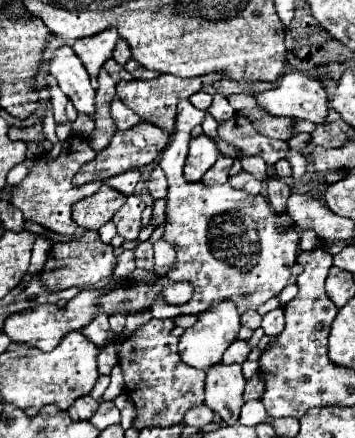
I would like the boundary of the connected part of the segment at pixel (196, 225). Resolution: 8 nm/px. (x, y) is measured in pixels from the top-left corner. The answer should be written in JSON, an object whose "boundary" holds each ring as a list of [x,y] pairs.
{"boundary":[[[181,99],[177,103],[177,121],[171,141],[159,159],[159,165],[169,179],[167,225],[163,239],[177,251],[175,265],[167,273],[167,279],[189,281],[193,285],[191,301],[179,305],[181,315],[197,315],[223,299],[237,303],[241,313],[245,313],[257,309],[271,297],[279,295],[283,287],[295,283],[291,267],[297,259],[299,233],[295,227],[285,231],[275,227],[277,215],[263,195],[249,195],[229,183],[207,186],[201,181],[185,181],[183,163],[191,141],[191,129],[199,125],[203,117],[205,113],[191,105],[189,99]]]}

